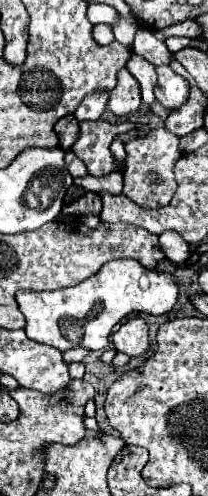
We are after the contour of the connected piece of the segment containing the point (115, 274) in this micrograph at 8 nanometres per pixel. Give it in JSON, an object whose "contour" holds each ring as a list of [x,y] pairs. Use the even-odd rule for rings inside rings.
{"contour":[[[136,259],[108,261],[100,271],[74,287],[64,287],[56,291],[18,291],[16,301],[26,317],[26,335],[32,341],[52,345],[60,351],[72,347],[104,349],[108,347],[108,335],[116,323],[120,323],[130,313],[164,315],[178,301],[182,283],[176,275],[146,269],[136,263]]]}

